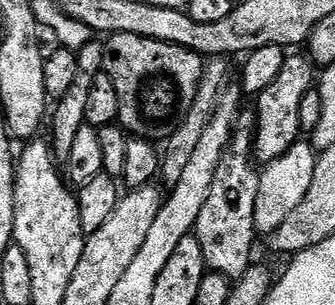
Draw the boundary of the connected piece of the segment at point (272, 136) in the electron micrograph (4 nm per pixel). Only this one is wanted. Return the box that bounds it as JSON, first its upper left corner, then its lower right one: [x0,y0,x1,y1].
[253,55,317,163]

